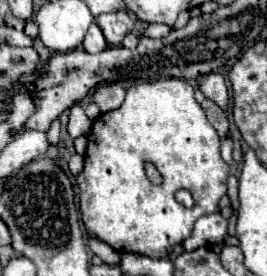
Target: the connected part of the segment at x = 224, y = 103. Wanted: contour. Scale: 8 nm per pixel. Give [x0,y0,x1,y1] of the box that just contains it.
[201,72,229,110]

